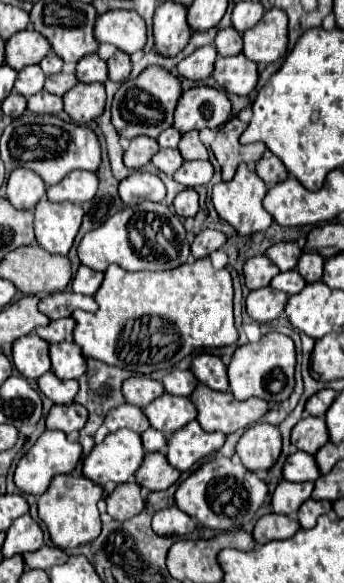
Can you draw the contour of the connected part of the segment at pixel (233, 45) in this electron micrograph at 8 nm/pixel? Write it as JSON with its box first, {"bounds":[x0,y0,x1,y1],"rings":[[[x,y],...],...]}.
{"bounds":[215,27,243,57],"rings":[[[233,27],[219,29],[219,33],[215,37],[215,49],[221,57],[231,57],[235,53],[241,53],[241,47],[243,47],[241,33],[237,33]]]}

